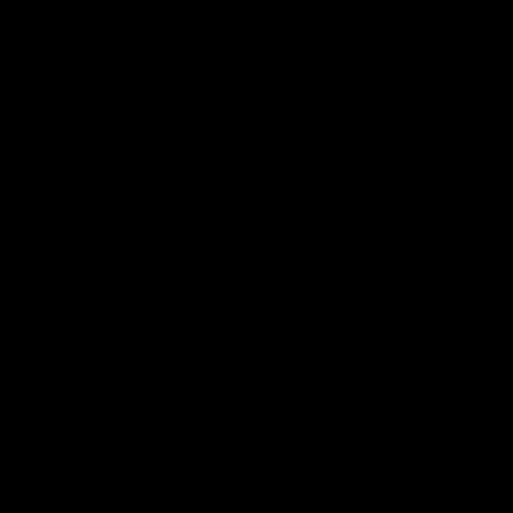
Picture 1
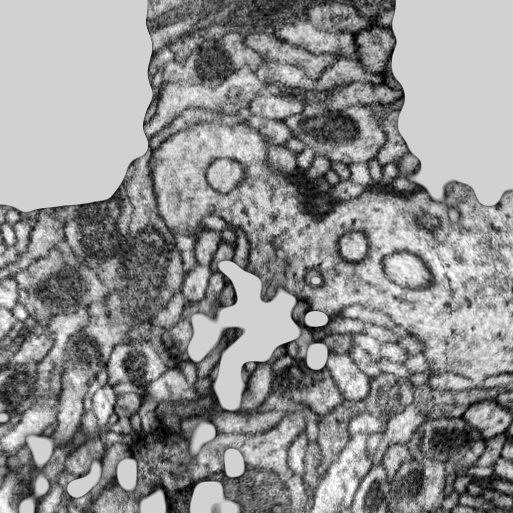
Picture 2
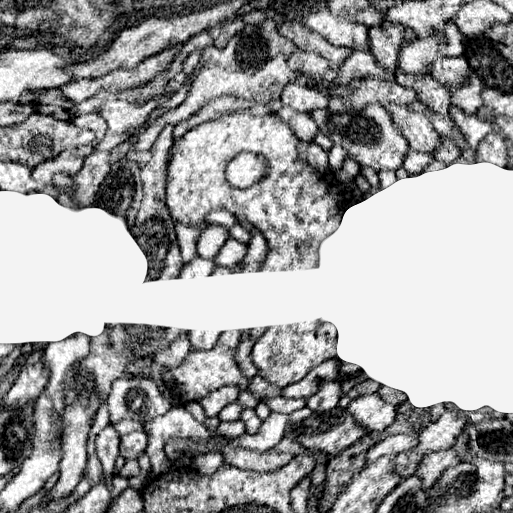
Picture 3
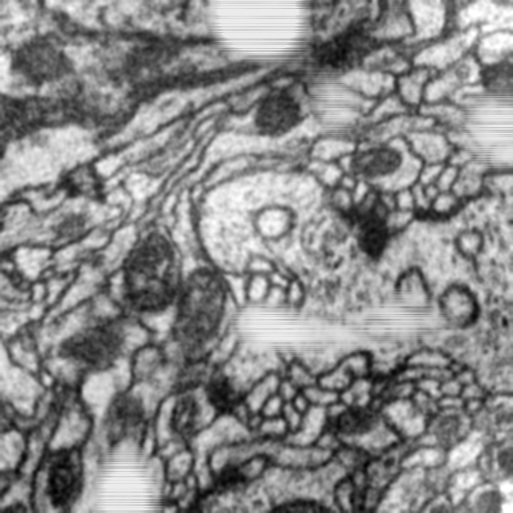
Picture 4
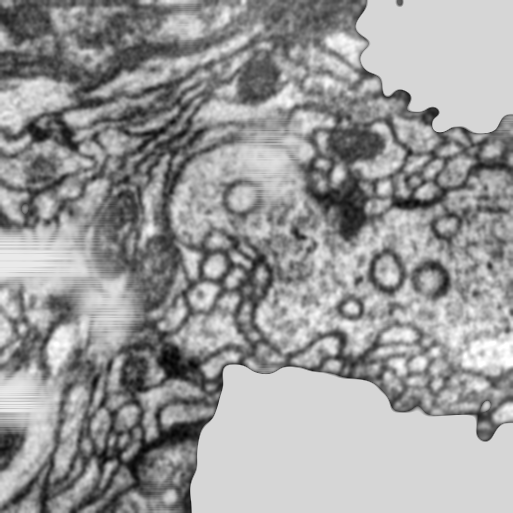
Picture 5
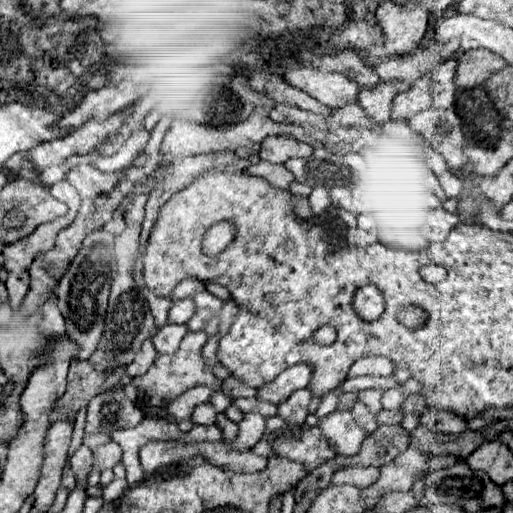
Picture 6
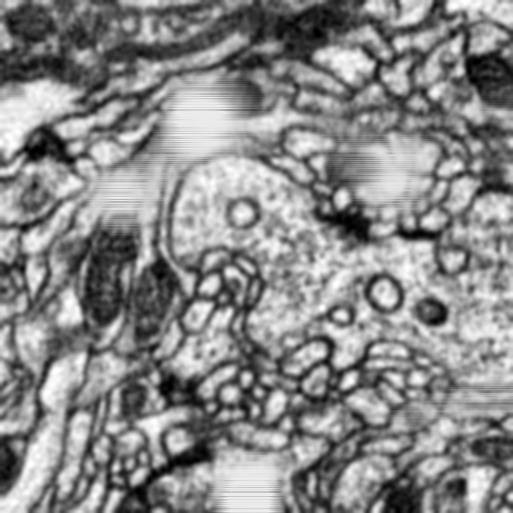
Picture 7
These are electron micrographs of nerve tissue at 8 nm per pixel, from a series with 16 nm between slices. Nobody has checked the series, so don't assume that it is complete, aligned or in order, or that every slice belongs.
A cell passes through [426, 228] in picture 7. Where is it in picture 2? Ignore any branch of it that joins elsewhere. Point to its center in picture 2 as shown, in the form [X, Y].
[403, 186]

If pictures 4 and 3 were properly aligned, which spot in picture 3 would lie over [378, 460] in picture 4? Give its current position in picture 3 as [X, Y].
[341, 457]

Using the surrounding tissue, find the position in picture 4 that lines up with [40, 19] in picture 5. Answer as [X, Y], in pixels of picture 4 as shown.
[54, 58]

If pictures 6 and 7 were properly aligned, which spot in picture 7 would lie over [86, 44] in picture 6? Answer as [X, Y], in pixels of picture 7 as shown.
[109, 29]

